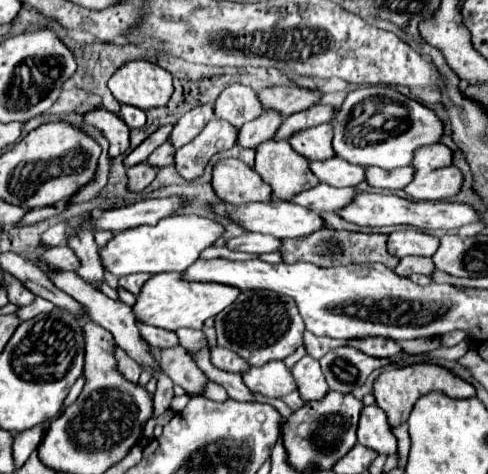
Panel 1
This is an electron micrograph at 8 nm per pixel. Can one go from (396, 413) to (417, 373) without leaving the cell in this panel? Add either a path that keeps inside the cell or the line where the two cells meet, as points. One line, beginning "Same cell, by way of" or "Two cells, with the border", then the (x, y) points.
Same cell, by way of (394, 388)

